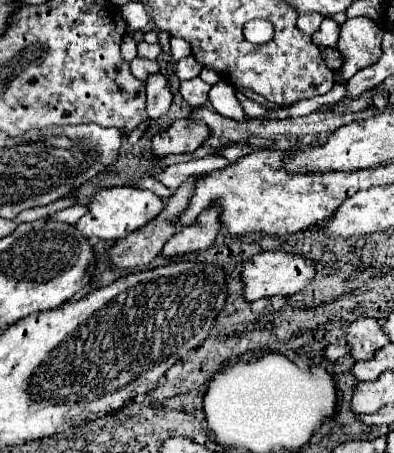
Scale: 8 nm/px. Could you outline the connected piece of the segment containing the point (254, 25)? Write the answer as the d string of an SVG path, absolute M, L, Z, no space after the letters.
M254 19L245 24L243 34L247 40L263 44L263 42L271 40L271 36L273 36L273 24L269 20Z

